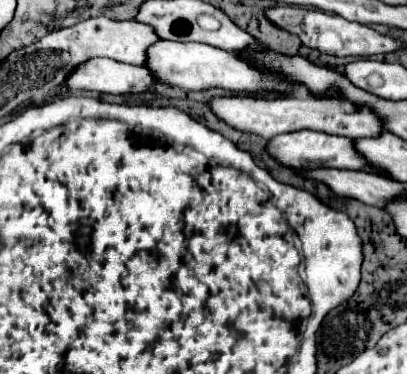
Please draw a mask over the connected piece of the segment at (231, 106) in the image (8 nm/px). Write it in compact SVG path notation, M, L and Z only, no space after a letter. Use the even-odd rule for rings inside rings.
M306 90L296 92L296 96L280 96L280 98L262 98L262 96L252 96L252 94L216 96L208 102L208 106L228 126L242 130L242 132L258 134L266 140L270 140L276 134L302 130L302 128L340 134L350 140L378 136L384 130L378 116L374 116L368 108L358 108L352 102L338 98L338 94L334 90L326 98L316 98Z

